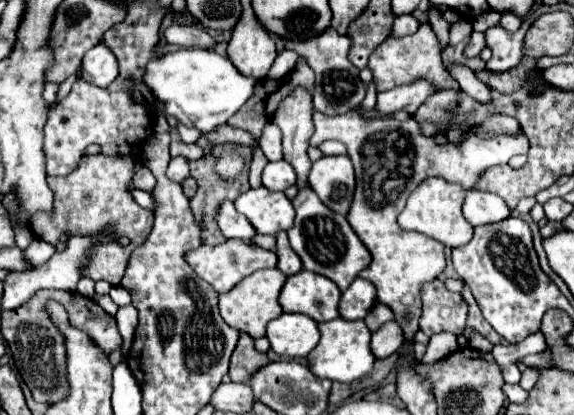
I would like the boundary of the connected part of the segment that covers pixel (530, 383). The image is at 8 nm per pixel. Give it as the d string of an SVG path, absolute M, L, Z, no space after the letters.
M527 367L527 369L522 373L521 380L519 382L520 386L529 392L536 384L539 379L539 373L532 367Z

